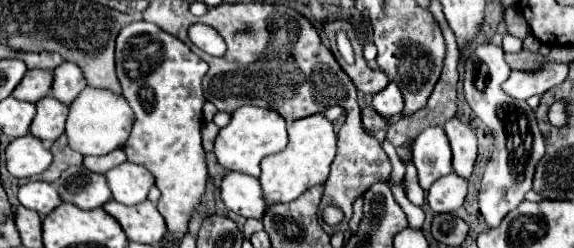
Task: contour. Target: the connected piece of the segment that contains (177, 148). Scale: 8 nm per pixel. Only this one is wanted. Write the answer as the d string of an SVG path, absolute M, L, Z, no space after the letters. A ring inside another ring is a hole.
M140 20L124 26L116 38L116 72L122 94L136 116L124 152L130 162L140 164L154 174L156 186L162 192L158 212L164 216L168 232L188 232L188 224L202 204L208 182L206 152L200 140L204 104L202 78L208 72L208 64L182 40ZM128 64L136 64L130 66L136 72L128 72Z

